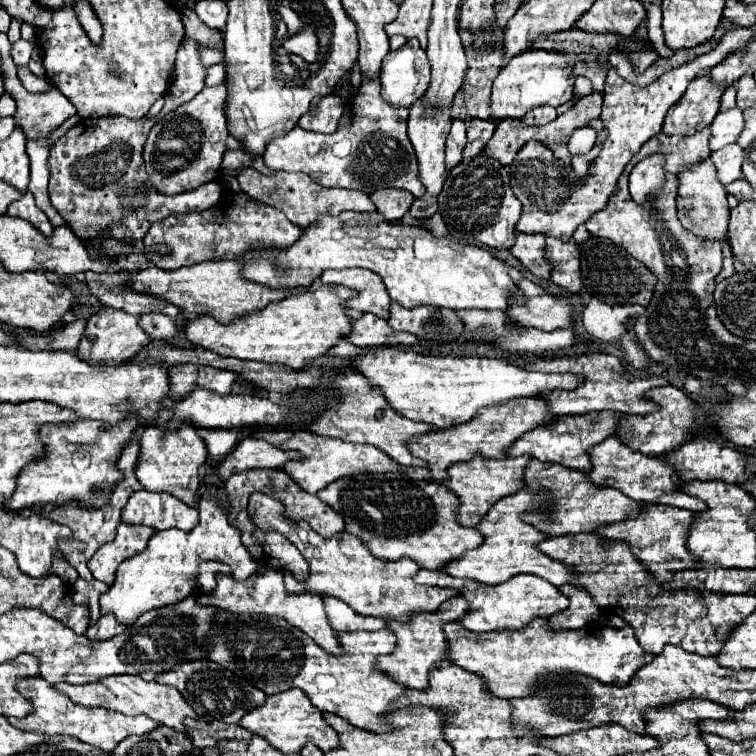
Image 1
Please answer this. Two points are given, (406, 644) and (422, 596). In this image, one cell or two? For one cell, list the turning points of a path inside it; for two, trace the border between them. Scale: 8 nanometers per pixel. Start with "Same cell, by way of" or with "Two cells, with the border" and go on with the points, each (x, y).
Two cells, with the border (394, 620), (407, 624), (411, 622), (411, 619), (415, 618), (417, 613), (435, 613), (440, 607)

